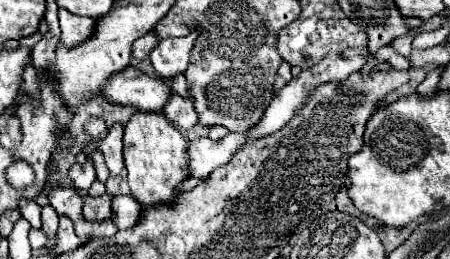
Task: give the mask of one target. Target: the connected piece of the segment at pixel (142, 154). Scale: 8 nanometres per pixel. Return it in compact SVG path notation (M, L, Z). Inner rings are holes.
M136 110L132 118L124 126L124 162L128 170L128 186L132 190L132 196L144 204L144 206L156 206L162 202L172 202L174 200L174 186L188 176L186 168L186 146L188 142L182 138L182 134L168 122L168 118L162 112L140 112Z

